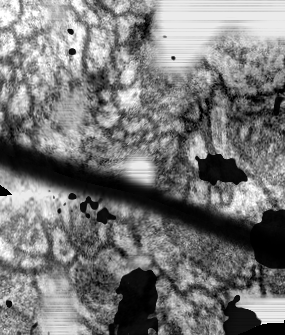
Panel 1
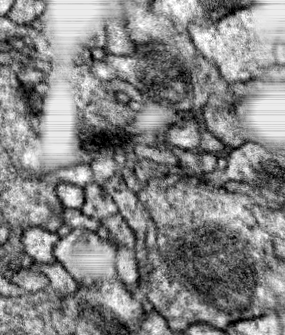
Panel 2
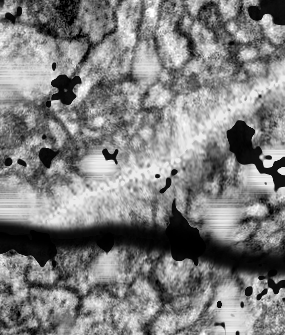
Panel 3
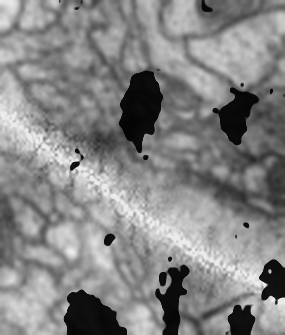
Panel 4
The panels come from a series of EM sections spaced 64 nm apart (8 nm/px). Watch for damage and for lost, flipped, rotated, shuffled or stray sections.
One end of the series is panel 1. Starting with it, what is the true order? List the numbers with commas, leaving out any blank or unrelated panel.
1, 2, 3, 4

